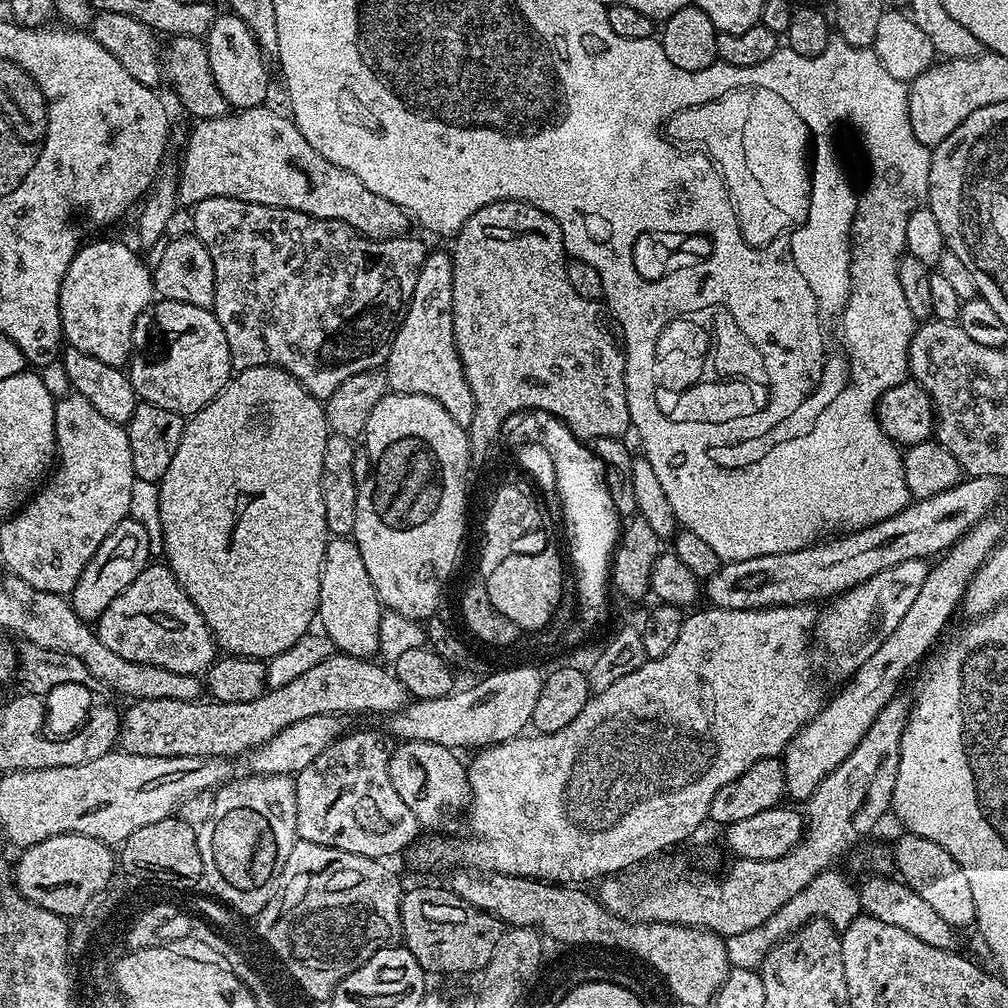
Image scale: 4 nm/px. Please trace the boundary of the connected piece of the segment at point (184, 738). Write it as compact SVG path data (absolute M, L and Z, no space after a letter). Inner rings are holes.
M331 654L324 661L318 662L301 677L294 678L280 687L265 691L254 702L234 702L233 704L218 704L215 702L182 702L174 698L154 698L153 700L138 700L129 703L128 709L123 709L120 721L119 747L130 754L143 756L232 756L243 757L253 748L262 746L268 740L273 740L286 726L294 726L294 722L302 722L302 718L310 718L314 714L349 714L348 712L385 712L391 714L409 703L410 695L399 681L391 667L383 663L375 664L372 658Z

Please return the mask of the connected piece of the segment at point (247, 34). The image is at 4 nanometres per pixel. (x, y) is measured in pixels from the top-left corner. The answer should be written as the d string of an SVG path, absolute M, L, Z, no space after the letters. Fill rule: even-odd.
M231 14L217 15L206 37L206 43L214 82L222 98L226 98L229 109L261 107L268 96L268 68L264 65L267 64L266 58L256 45L254 34L248 29L246 22Z

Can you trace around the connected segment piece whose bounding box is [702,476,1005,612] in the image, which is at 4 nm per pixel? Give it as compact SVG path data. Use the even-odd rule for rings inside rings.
M968 476L961 479L950 490L942 490L942 494L934 494L934 498L912 500L898 514L886 518L869 528L857 528L849 531L841 540L828 540L825 544L813 543L797 552L783 552L773 556L759 556L749 560L729 560L721 563L711 578L703 581L702 592L707 603L714 608L726 610L752 611L754 608L777 608L787 604L812 604L816 600L831 601L833 598L848 592L854 586L866 582L874 574L887 568L898 566L898 562L907 560L928 560L939 557L952 545L966 535L978 522L989 519L996 508L996 503L1003 494L1005 485L998 476Z

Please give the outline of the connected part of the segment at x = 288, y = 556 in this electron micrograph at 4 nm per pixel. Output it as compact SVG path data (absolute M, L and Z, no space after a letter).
M259 364L253 368L241 368L228 381L227 386L217 394L202 410L198 410L194 415L187 417L184 425L184 433L182 434L182 442L178 442L178 450L174 453L174 459L170 461L170 466L166 470L166 474L158 482L158 510L161 512L161 538L164 541L163 559L169 568L172 569L174 575L178 578L178 582L186 590L186 594L190 598L190 602L194 602L194 606L198 606L198 610L204 616L204 620L208 623L208 628L212 632L212 636L217 645L225 653L233 656L249 656L255 660L263 660L269 662L278 654L290 649L302 637L307 636L317 619L320 611L320 579L322 578L322 566L324 565L324 555L326 554L326 546L330 539L330 533L326 526L326 506L322 503L322 454L326 454L326 442L330 435L328 427L328 419L324 413L324 404L317 400L315 396L309 394L301 384L299 384L289 372L277 368L275 364Z

